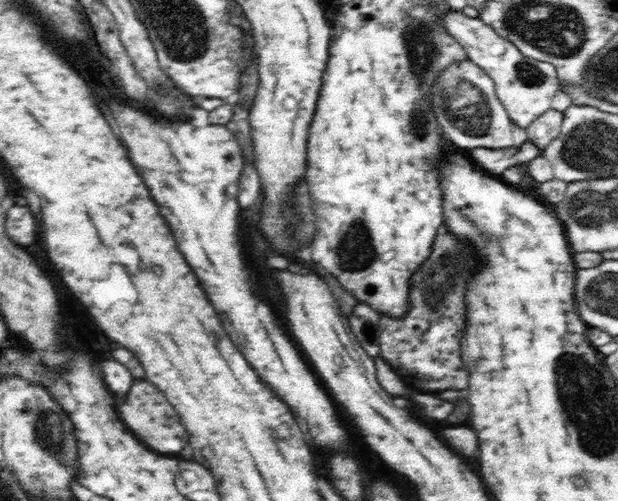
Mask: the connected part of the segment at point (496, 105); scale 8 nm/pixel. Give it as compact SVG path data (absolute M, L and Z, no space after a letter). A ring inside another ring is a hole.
M470 58L442 70L437 77L435 92L431 104L441 128L445 128L441 134L447 134L445 139L458 147L499 150L520 147L528 140L526 129L510 119L505 105L498 99L494 80Z

